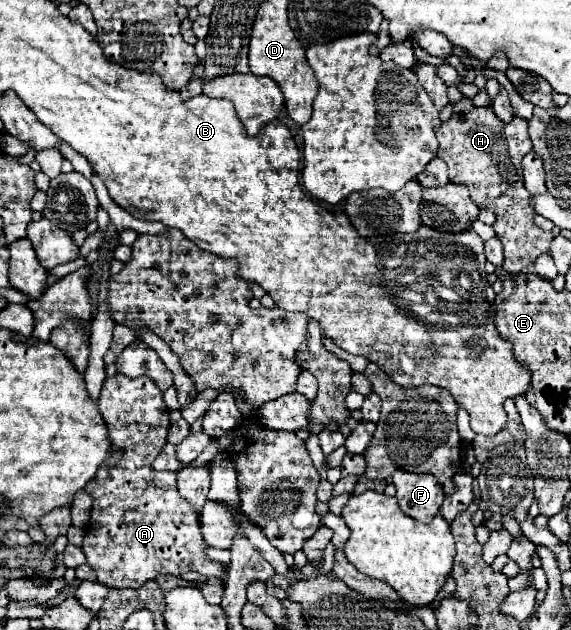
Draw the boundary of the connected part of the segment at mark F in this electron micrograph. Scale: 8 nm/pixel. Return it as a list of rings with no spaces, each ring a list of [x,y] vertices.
[[[395,470],[393,484],[397,488],[397,500],[405,514],[429,524],[439,514],[443,502],[443,488],[430,474],[411,474]]]

